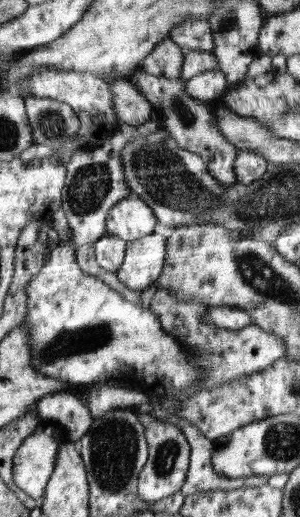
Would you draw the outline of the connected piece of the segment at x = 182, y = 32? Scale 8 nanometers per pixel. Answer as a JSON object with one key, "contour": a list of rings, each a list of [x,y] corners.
{"contour":[[[203,18],[181,23],[171,31],[170,38],[182,49],[212,52],[214,48],[213,32],[208,21]]]}

